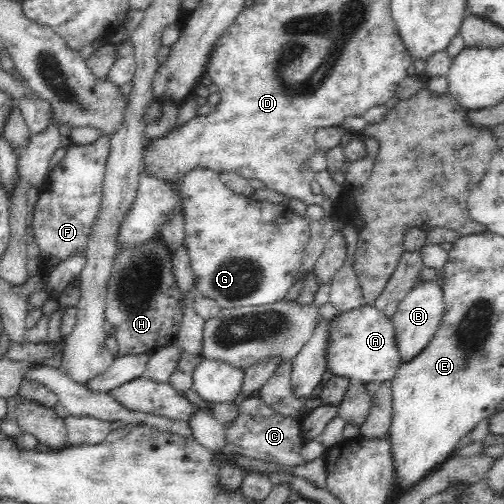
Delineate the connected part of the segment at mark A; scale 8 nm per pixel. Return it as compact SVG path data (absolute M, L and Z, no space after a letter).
M364 305L342 312L332 317L334 329L331 346L328 348L328 368L334 375L358 378L362 382L391 381L400 365L400 349L396 337L394 322L391 317L378 310L376 306Z

